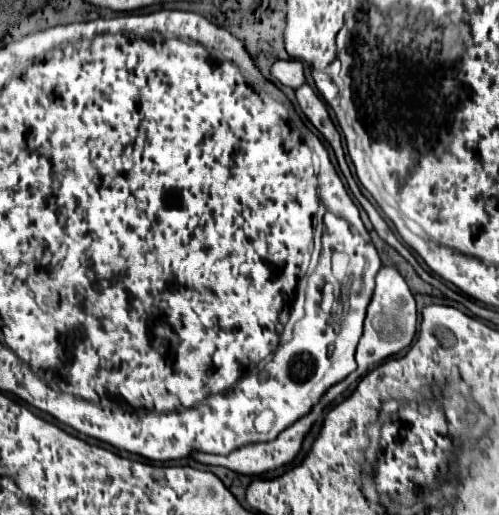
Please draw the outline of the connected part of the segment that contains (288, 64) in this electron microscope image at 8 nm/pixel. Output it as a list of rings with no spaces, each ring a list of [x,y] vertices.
[[[292,59],[292,61],[274,61],[270,67],[272,77],[276,77],[282,85],[298,89],[304,83],[304,71],[302,63]]]

